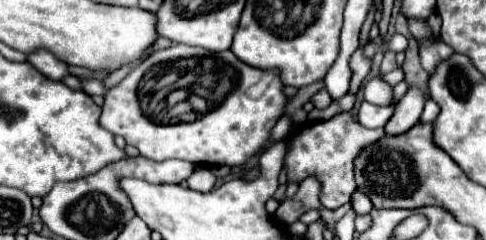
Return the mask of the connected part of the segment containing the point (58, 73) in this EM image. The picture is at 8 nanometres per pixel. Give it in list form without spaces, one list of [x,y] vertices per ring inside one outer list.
[[[35,50],[27,56],[27,62],[37,68],[43,76],[51,78],[51,80],[63,80],[67,74],[69,74],[69,66],[55,58],[55,54],[49,54],[49,50]]]

